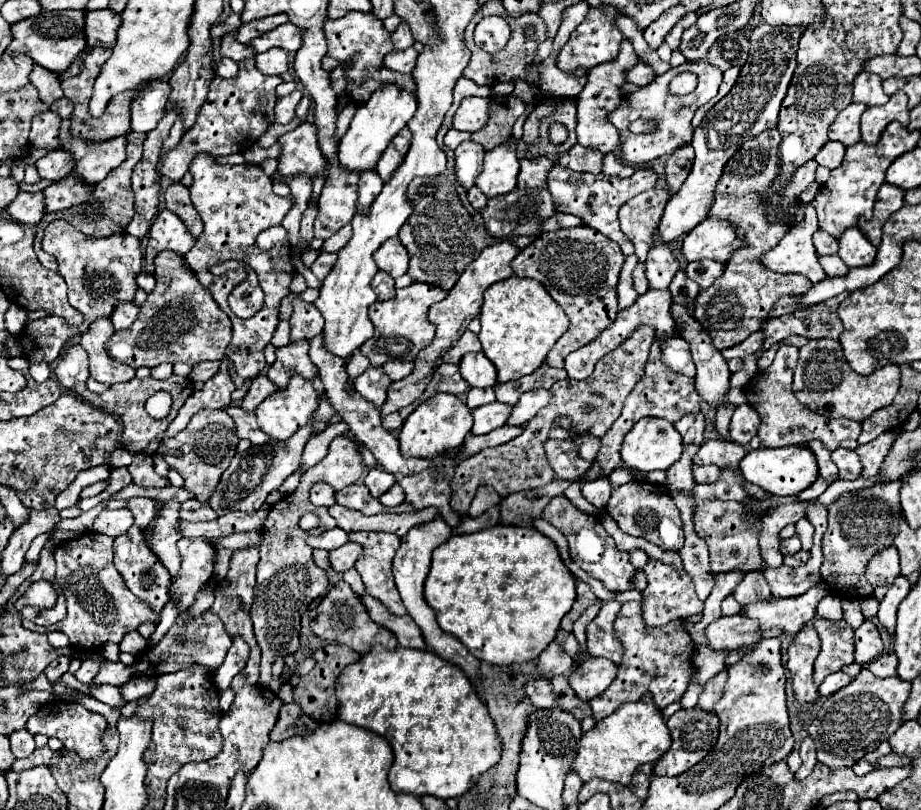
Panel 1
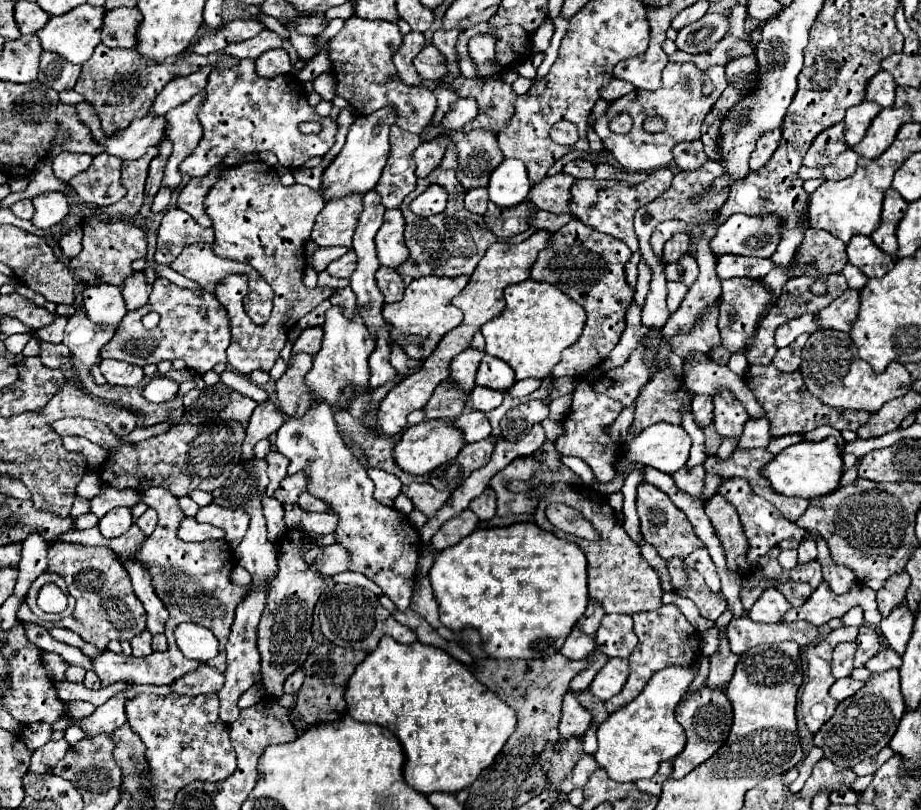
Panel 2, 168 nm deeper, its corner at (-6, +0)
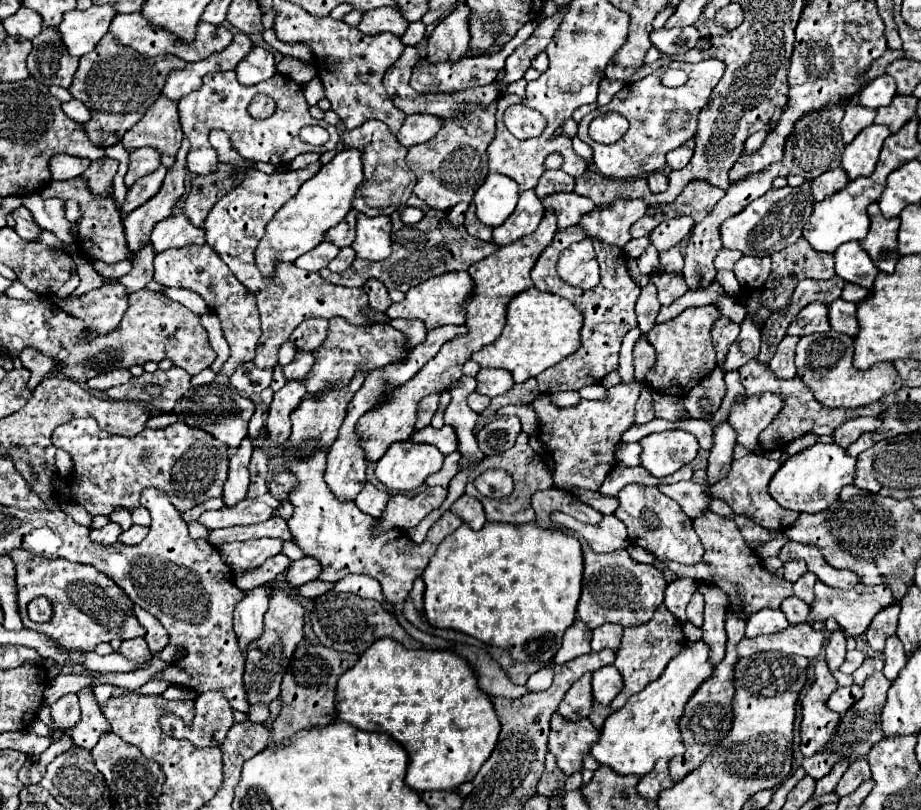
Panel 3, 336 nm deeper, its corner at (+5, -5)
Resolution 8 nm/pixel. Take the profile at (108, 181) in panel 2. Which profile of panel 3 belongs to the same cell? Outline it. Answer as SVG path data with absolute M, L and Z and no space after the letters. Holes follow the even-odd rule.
M102 157L100 161L92 161L92 165L82 173L86 183L94 193L110 195L112 193L112 179L118 171L118 161L110 157Z

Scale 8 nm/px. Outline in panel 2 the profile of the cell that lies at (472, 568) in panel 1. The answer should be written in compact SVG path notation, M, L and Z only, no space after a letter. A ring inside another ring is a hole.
M519 522L519 524L511 524L505 528L477 528L475 532L471 532L469 536L465 536L461 542L457 542L455 546L449 546L445 550L439 552L439 558L435 560L435 566L429 570L429 580L433 586L433 594L435 600L439 604L439 618L443 622L443 626L447 626L451 632L461 634L465 628L475 628L481 636L481 650L491 656L491 658L501 658L501 660L513 660L513 658L549 658L551 654L557 654L567 638L567 634L571 632L571 628L575 626L575 622L581 618L583 610L587 608L589 602L589 594L587 594L587 560L585 554L579 550L579 546L557 538L551 532L545 532L543 528L539 528L535 522Z

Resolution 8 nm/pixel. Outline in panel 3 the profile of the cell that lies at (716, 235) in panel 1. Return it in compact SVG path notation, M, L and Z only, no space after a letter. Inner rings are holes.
M804 181L800 187L780 187L770 189L760 199L752 201L740 215L724 221L722 241L728 249L740 249L744 255L772 255L782 251L784 247L796 243L802 237L802 229L808 223L814 207L814 195L810 189L810 181Z

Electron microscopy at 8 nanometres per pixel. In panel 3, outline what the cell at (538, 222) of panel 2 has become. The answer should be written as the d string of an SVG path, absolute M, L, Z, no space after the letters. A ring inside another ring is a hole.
M532 189L524 191L520 195L516 211L508 217L508 223L504 223L504 227L496 227L492 231L492 243L508 245L508 243L520 239L522 235L532 233L538 227L538 223L542 221L542 217L544 217L542 201L536 199L536 193Z

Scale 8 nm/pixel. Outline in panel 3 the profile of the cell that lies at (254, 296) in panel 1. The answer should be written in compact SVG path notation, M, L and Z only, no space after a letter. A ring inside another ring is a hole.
M188 245L180 249L168 249L154 259L154 281L166 287L180 287L198 293L210 311L220 319L224 339L230 345L230 359L222 365L222 375L232 375L242 363L252 361L256 355L256 343L260 337L260 315L252 293L246 293L244 285L228 271L228 265L210 245Z

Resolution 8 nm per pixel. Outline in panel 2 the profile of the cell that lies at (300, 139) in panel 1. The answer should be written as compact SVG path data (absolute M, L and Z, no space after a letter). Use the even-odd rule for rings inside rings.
M239 60L239 64L231 70L213 70L209 74L209 82L205 86L207 102L199 110L199 122L203 124L203 138L195 152L187 156L179 170L185 176L201 178L213 166L221 164L223 158L237 150L237 152L265 152L271 150L277 154L279 164L285 168L299 168L309 158L323 158L329 148L335 144L337 124L331 118L317 116L315 110L307 104L303 96L303 88L299 84L299 98L297 98L297 78L283 74L275 78L263 78L255 72L253 60ZM299 122L319 122L321 132L317 134L301 134L297 130Z

